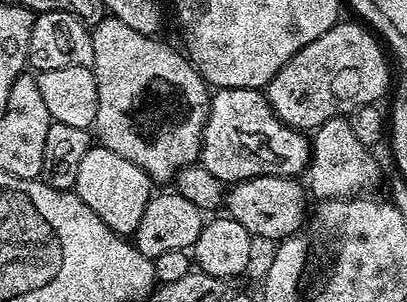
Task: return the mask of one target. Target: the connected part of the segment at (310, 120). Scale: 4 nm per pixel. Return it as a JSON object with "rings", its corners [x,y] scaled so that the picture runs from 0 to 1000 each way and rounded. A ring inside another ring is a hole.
{"rings":[[[830,70],[821,89],[803,96],[794,123],[774,123],[764,149],[744,149],[686,242],[649,291],[651,325],[661,331],[666,361],[708,421],[722,421],[742,440],[767,437],[789,421],[806,394],[855,387],[887,354],[904,354],[929,338],[926,325],[953,305],[956,209],[946,199],[946,169],[926,146],[926,129],[897,89],[877,76]]]}

